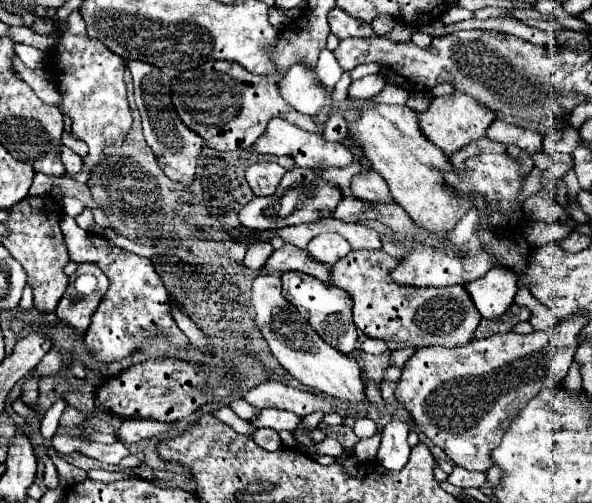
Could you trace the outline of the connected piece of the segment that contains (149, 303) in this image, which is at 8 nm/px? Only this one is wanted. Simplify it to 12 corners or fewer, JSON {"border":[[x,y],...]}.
{"border":[[65,215],[75,263],[93,263],[109,289],[85,333],[101,363],[129,357],[147,337],[189,339],[145,257],[113,247]]}

